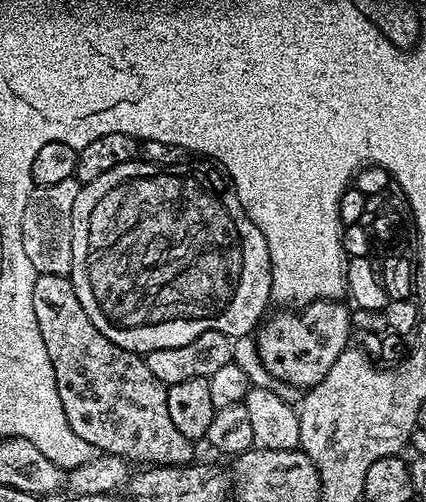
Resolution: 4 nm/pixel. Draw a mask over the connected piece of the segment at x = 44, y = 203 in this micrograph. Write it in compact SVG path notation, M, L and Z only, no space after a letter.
M73 178L66 182L54 182L54 186L33 187L26 202L26 214L22 214L22 250L30 258L30 266L41 276L71 277L74 266L74 234L72 215L74 198L81 190L79 180Z

